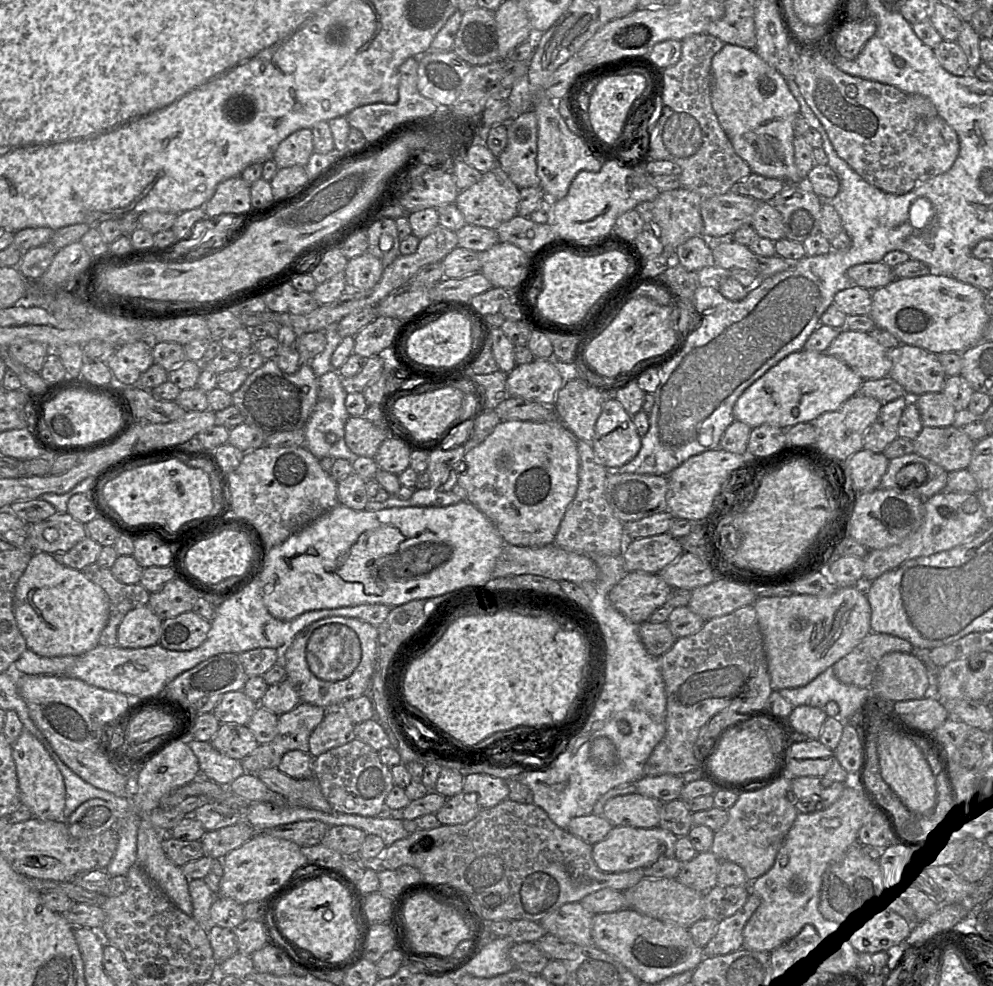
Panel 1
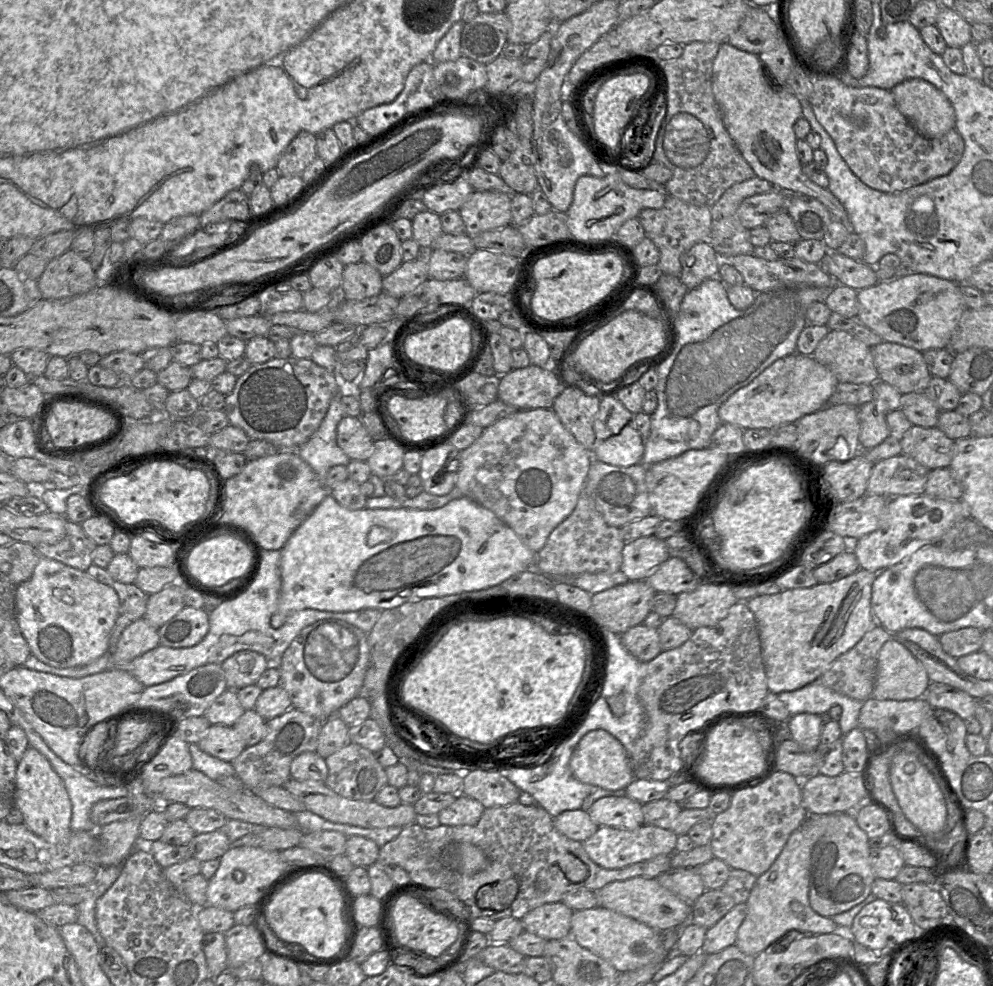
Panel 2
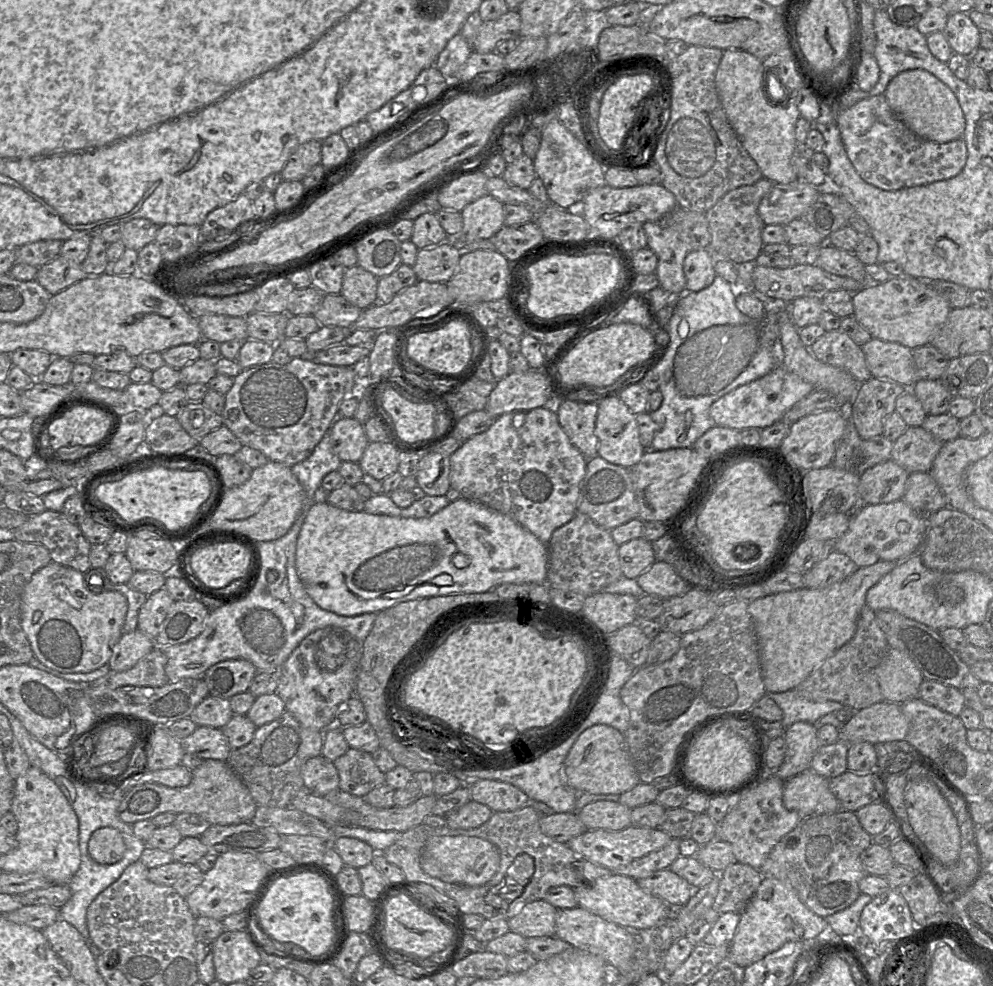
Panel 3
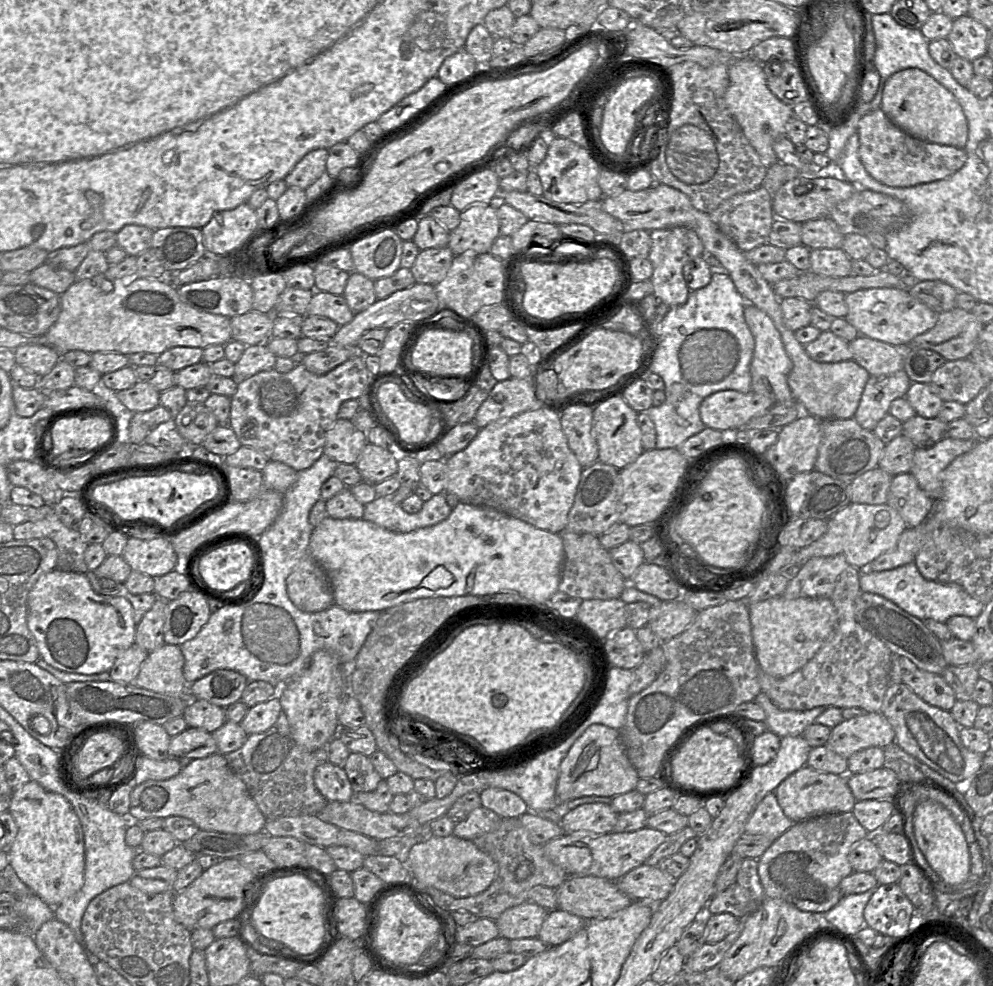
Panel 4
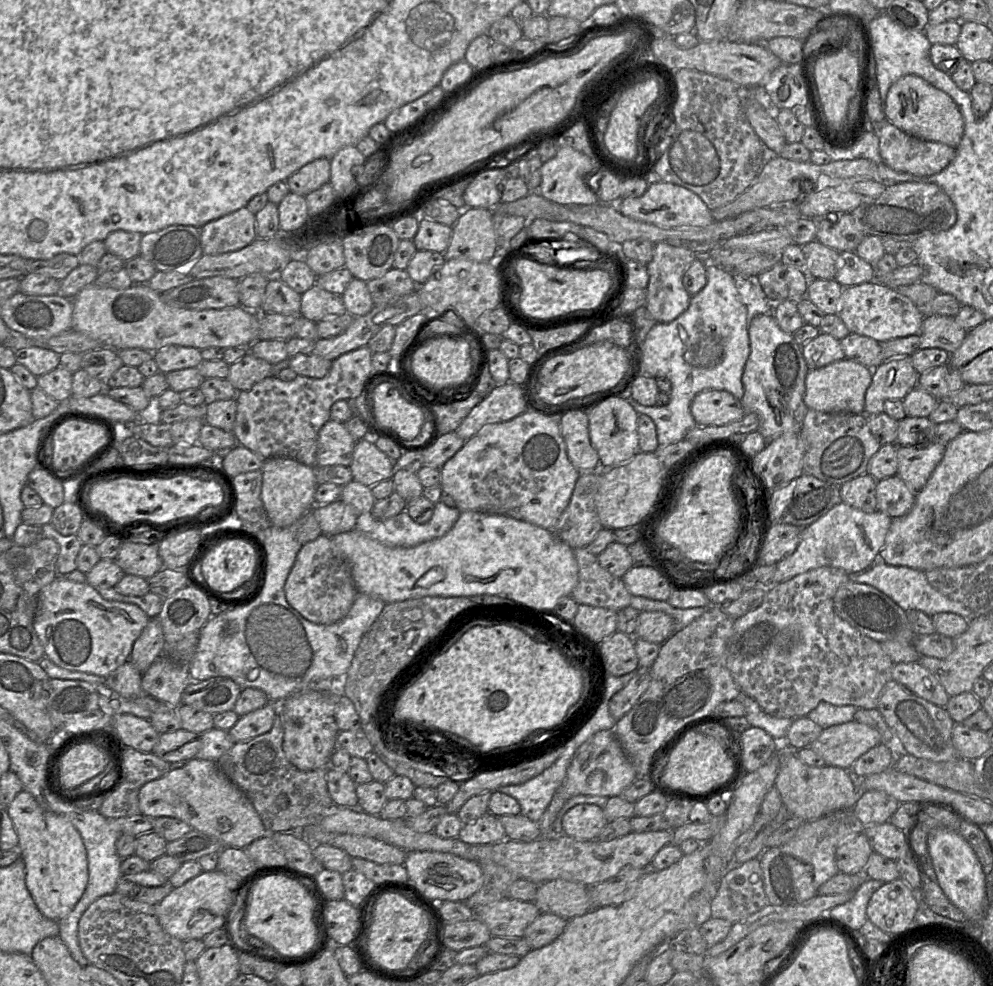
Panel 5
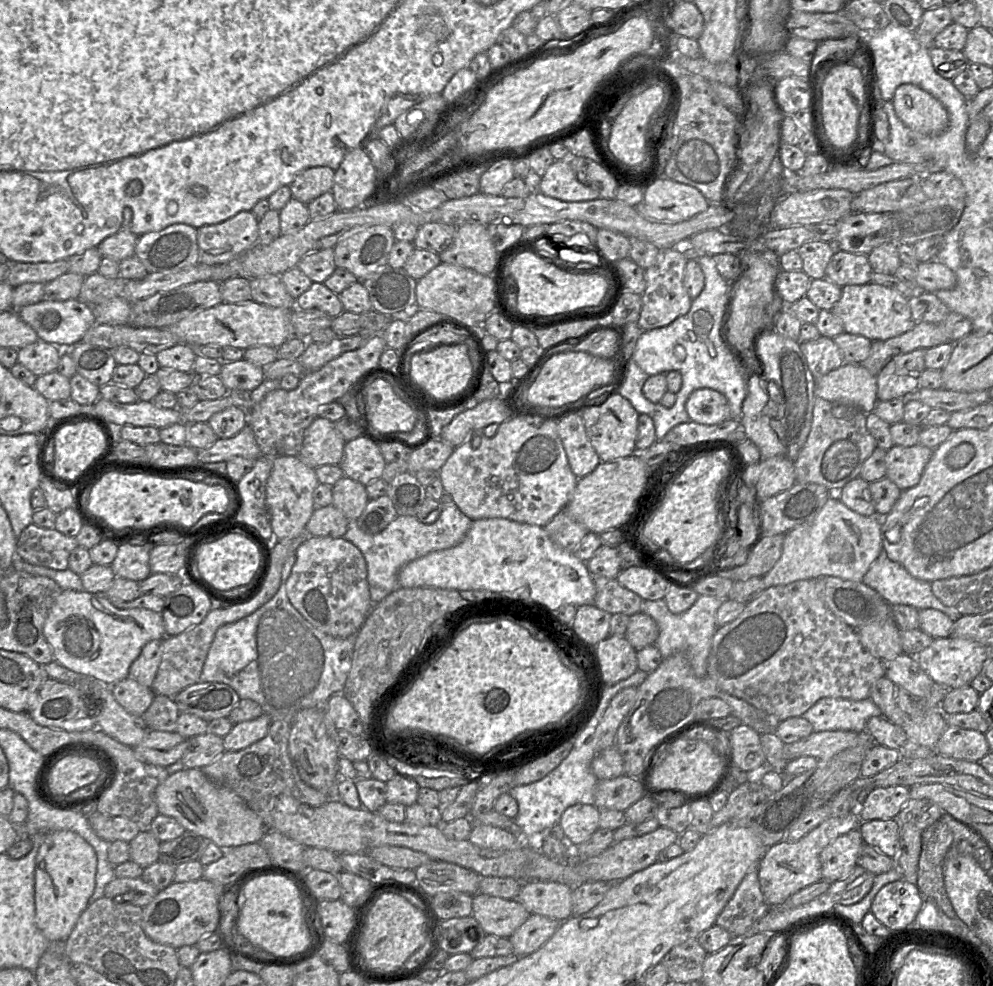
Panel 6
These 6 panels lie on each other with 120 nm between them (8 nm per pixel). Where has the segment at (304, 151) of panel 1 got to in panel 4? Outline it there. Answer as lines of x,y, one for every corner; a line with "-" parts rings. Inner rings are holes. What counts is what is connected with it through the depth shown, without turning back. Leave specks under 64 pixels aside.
315,149
306,154
284,178
288,187
303,190
312,185
325,171
328,149

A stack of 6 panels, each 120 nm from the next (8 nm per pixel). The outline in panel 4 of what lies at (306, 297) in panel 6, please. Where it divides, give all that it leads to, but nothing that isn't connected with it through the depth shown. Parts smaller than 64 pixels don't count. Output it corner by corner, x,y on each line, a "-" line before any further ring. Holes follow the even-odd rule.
315,291
306,315
329,318
339,326
343,326
353,319
355,313
351,310
343,295

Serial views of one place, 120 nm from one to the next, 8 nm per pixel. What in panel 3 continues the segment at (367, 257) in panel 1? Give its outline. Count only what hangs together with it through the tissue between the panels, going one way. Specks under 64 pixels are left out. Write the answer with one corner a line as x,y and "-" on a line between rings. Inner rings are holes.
358,265
348,268
344,273
341,295
353,305
367,309
379,303
378,280
379,278

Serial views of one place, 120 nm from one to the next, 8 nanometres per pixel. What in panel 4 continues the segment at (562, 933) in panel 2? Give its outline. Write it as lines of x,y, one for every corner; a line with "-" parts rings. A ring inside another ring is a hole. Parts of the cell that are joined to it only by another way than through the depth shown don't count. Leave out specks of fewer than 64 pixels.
524,902
505,910
495,921
499,936
509,940
537,938
549,911
534,902

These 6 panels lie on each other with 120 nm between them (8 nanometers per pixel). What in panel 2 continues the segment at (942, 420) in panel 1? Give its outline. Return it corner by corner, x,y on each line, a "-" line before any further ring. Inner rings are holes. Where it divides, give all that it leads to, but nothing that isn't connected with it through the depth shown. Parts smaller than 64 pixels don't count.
925,391
902,394
900,409
912,425
921,427
937,426
940,410

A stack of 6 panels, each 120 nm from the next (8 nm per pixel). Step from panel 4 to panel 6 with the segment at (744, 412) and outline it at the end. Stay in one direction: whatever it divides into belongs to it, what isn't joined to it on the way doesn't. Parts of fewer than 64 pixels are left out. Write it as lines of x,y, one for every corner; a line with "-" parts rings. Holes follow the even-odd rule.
710,388
692,392
686,401
686,411
692,421
704,425
715,425
731,419
726,396

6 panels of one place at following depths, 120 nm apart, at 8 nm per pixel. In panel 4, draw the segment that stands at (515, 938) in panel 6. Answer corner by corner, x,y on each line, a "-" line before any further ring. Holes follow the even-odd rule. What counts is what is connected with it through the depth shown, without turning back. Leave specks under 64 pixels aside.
554,909
545,918
538,938
548,947
558,946
574,937
586,924
587,920
582,917

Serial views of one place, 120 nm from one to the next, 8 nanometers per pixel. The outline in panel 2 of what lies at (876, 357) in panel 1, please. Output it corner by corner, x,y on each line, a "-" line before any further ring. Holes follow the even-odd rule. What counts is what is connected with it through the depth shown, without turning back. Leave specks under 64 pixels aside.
830,330
819,342
812,356
820,364
827,367
839,382
873,384
879,380
871,347
855,338
848,331

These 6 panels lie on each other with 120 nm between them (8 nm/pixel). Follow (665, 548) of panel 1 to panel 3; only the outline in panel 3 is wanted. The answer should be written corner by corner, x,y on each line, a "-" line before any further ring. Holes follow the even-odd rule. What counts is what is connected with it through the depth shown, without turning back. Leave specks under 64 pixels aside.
644,537
620,545
618,557
622,573
629,579
637,579
656,561
652,543

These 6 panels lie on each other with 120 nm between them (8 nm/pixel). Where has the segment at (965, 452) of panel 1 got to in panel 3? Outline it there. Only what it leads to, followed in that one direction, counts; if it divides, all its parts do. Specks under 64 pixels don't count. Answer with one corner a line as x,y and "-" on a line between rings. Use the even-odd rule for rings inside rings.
908,426
893,442
890,459
908,473
929,472
943,443
921,426

